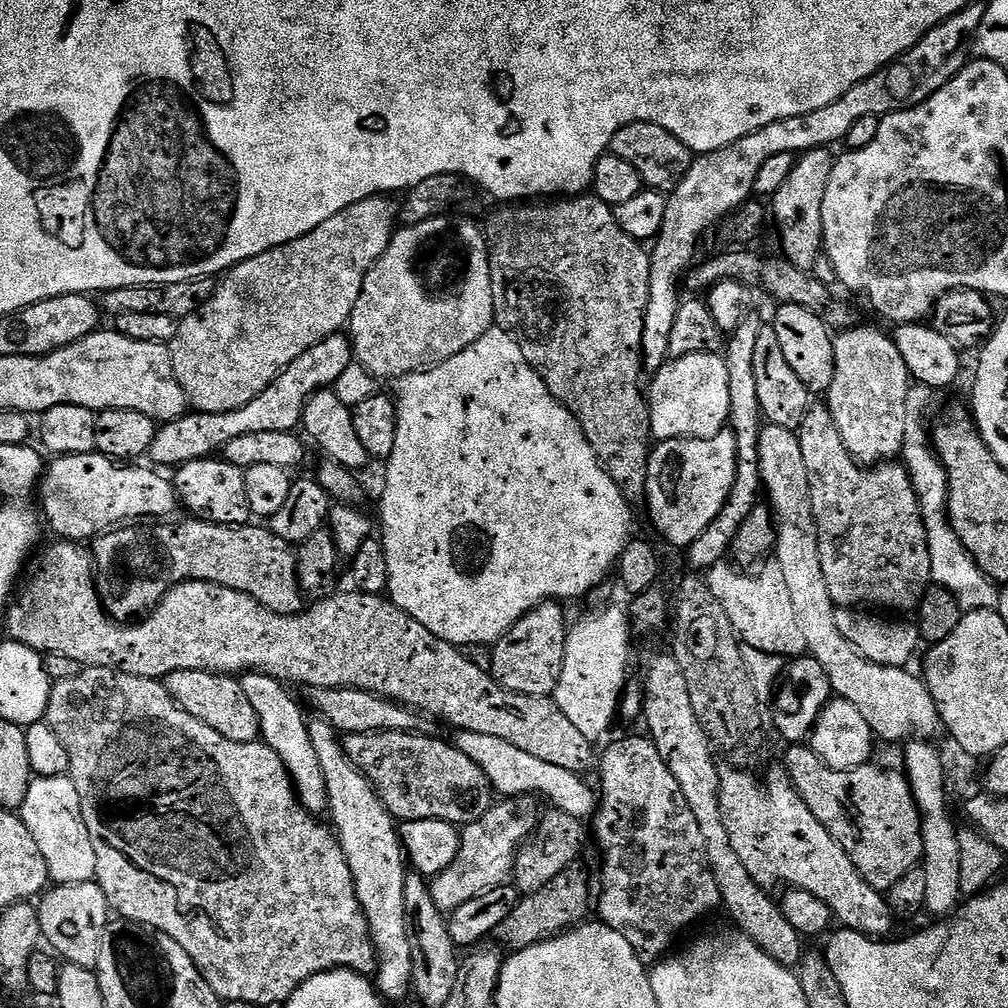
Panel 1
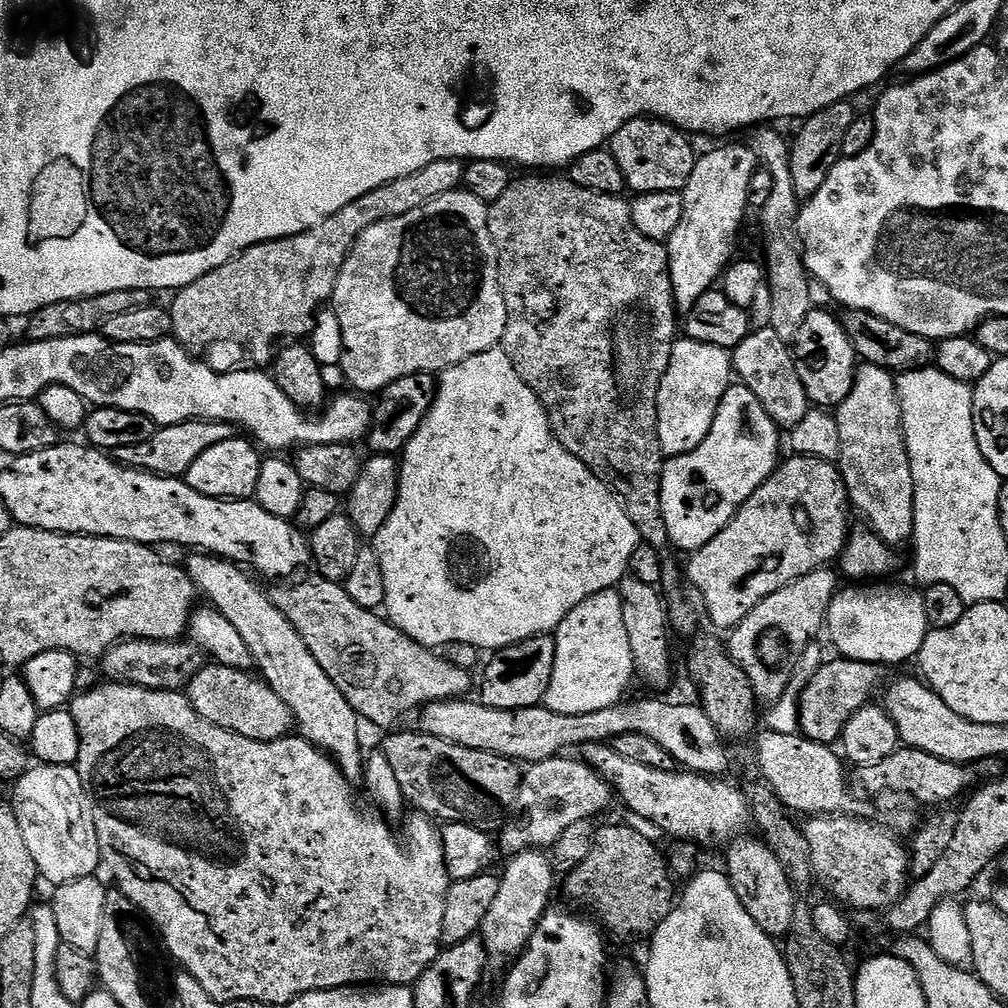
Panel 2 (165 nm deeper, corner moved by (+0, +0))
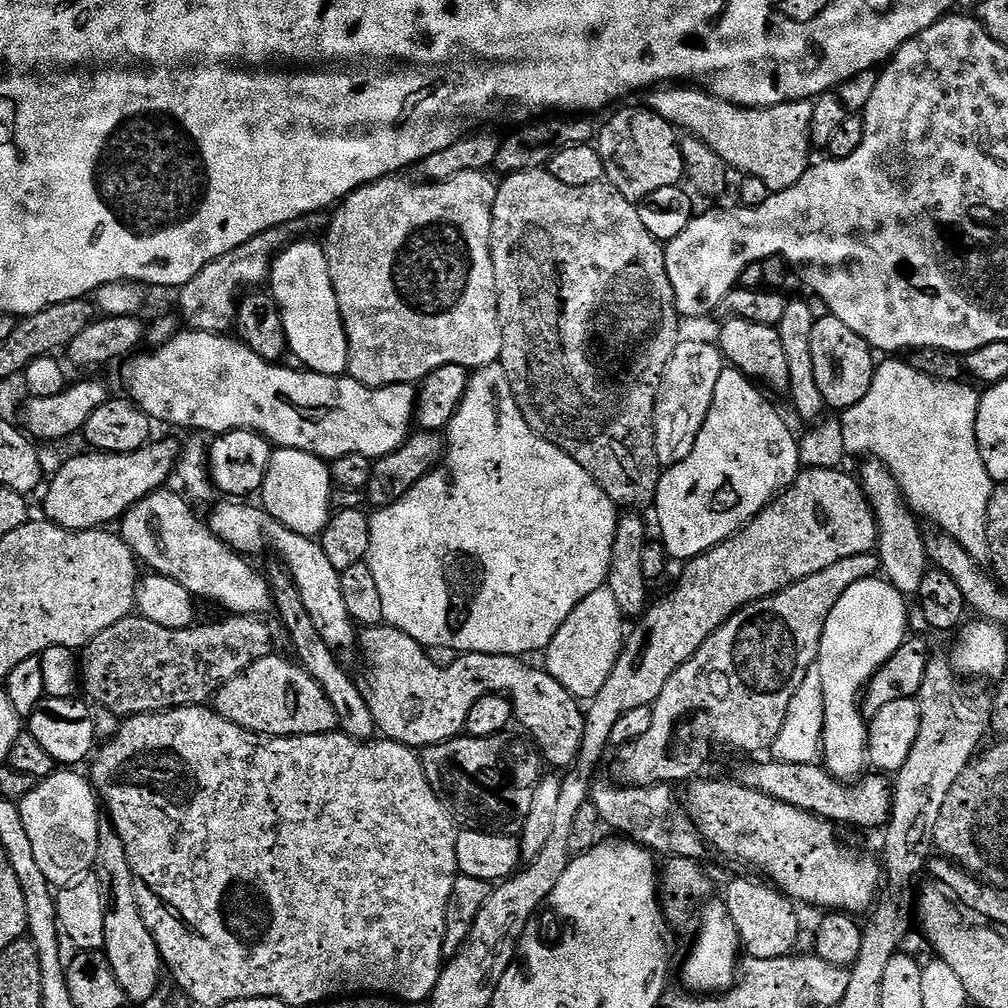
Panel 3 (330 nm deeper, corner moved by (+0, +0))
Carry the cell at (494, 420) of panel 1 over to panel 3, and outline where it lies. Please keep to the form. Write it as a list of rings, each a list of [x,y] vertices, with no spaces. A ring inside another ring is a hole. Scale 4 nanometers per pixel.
[[[499,362],[495,364],[487,364],[484,368],[477,368],[469,375],[468,389],[462,398],[462,402],[458,406],[458,410],[454,414],[454,418],[448,423],[446,429],[446,451],[443,460],[436,465],[433,472],[429,472],[424,476],[413,488],[408,491],[402,498],[398,498],[398,502],[394,502],[385,508],[377,508],[370,516],[370,550],[368,551],[367,563],[370,566],[370,574],[374,574],[374,582],[378,585],[378,590],[382,597],[382,614],[384,615],[384,623],[389,628],[397,628],[406,634],[410,634],[410,638],[414,638],[417,642],[424,645],[425,648],[430,646],[450,646],[451,649],[460,652],[481,652],[482,654],[502,654],[503,656],[527,657],[527,652],[543,653],[551,644],[551,640],[558,634],[559,628],[566,618],[570,617],[571,612],[584,598],[594,593],[594,590],[605,587],[608,583],[608,571],[610,570],[610,558],[614,550],[614,534],[616,533],[616,522],[618,519],[618,505],[604,493],[598,486],[598,482],[589,472],[582,466],[578,466],[578,462],[574,462],[574,458],[567,456],[565,452],[558,446],[554,446],[549,440],[544,440],[536,431],[526,422],[526,418],[522,418],[522,410],[518,406],[518,402],[512,393],[510,382],[506,378],[506,370]]]

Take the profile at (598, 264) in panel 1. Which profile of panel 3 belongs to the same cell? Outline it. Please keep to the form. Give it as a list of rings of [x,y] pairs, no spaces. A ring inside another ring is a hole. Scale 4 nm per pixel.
[[[546,170],[516,172],[499,181],[496,201],[492,211],[492,237],[490,250],[494,262],[494,282],[498,294],[498,314],[502,326],[502,354],[499,363],[506,370],[506,378],[512,387],[514,398],[522,410],[522,418],[544,440],[561,448],[578,466],[582,466],[598,482],[600,489],[621,509],[644,510],[653,503],[662,475],[662,465],[656,449],[656,396],[666,366],[682,339],[682,317],[676,311],[674,286],[670,286],[670,274],[666,274],[665,245],[655,240],[642,226],[638,207],[607,182],[594,186],[566,186],[558,182]]]

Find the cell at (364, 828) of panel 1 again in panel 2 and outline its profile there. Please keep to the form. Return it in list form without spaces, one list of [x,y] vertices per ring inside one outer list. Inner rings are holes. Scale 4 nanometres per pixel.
[[[211,554],[189,556],[192,557],[186,563],[186,571],[192,585],[201,597],[208,596],[207,603],[230,618],[234,630],[242,634],[246,646],[250,646],[255,671],[292,711],[295,731],[315,748],[327,752],[348,781],[359,781],[364,774],[366,755],[365,749],[360,749],[362,721],[350,702],[346,702],[342,690],[338,690],[338,686],[330,682],[326,670],[318,666],[314,654],[310,654],[306,642],[302,642],[286,614],[274,606],[271,595],[263,592],[241,565]]]

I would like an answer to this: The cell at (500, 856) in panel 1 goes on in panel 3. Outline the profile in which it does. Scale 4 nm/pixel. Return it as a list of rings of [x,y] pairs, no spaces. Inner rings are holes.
[[[876,554],[842,558],[842,562],[834,562],[826,570],[818,570],[818,574],[810,574],[810,578],[802,578],[797,584],[783,588],[775,596],[764,600],[756,600],[745,608],[735,612],[690,659],[662,686],[662,694],[652,704],[650,730],[629,744],[619,745],[616,761],[612,764],[612,772],[621,785],[630,788],[645,788],[655,784],[675,785],[675,780],[691,781],[699,777],[704,763],[712,756],[712,744],[720,748],[737,748],[740,752],[764,752],[771,749],[778,738],[790,710],[790,700],[794,694],[803,689],[807,670],[816,662],[820,653],[822,634],[826,626],[826,618],[830,618],[830,610],[834,604],[854,582],[875,577],[881,571],[880,557]]]

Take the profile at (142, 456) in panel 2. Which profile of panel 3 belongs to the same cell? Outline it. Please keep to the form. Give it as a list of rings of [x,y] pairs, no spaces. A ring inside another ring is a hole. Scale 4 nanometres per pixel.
[[[153,439],[144,447],[133,452],[97,452],[85,451],[85,456],[72,456],[56,472],[52,481],[49,479],[48,493],[44,496],[43,519],[56,524],[67,532],[91,532],[103,529],[113,520],[119,521],[124,513],[140,500],[144,500],[151,492],[159,492],[165,487],[168,479],[173,479],[176,465],[180,462],[182,448],[172,440]]]

